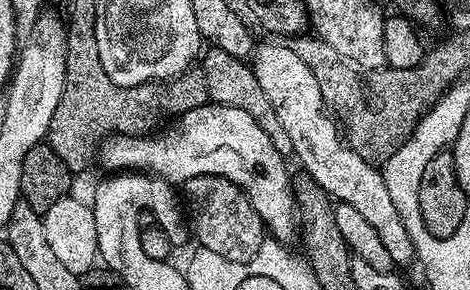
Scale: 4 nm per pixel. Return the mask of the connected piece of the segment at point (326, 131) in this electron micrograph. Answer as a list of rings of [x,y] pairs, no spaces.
[[[258,43],[254,47],[251,53],[251,67],[263,94],[267,94],[267,102],[271,102],[276,116],[279,117],[283,131],[287,138],[291,138],[293,156],[305,167],[302,168],[304,175],[310,176],[334,201],[355,206],[355,210],[359,210],[359,214],[363,214],[363,218],[367,218],[367,222],[375,226],[375,234],[379,234],[379,239],[387,249],[387,254],[393,259],[394,265],[412,265],[415,257],[411,234],[407,234],[407,226],[403,226],[403,218],[399,218],[399,210],[395,210],[395,202],[391,202],[391,193],[387,191],[387,182],[383,182],[381,168],[359,158],[359,154],[355,154],[355,150],[343,139],[334,117],[326,111],[323,94],[319,94],[319,82],[315,79],[315,74],[311,74],[307,62],[303,62],[303,58],[299,58],[299,54],[295,54],[295,50],[291,50],[288,43],[273,43],[277,44]]]

